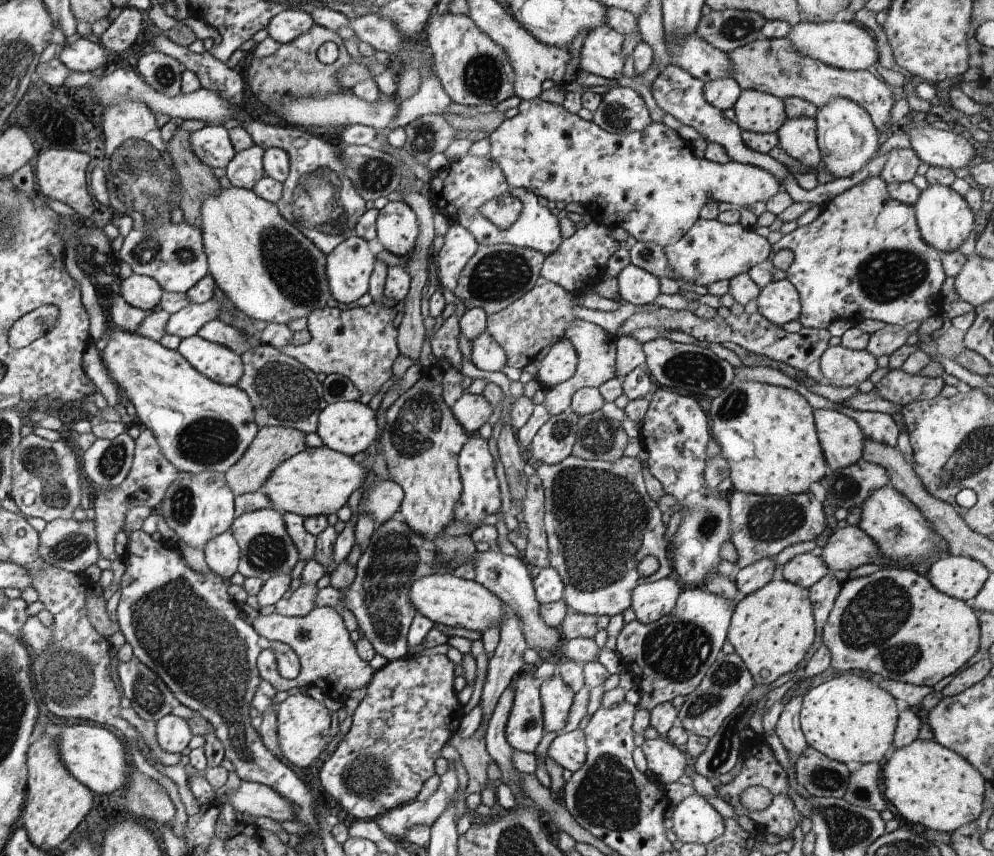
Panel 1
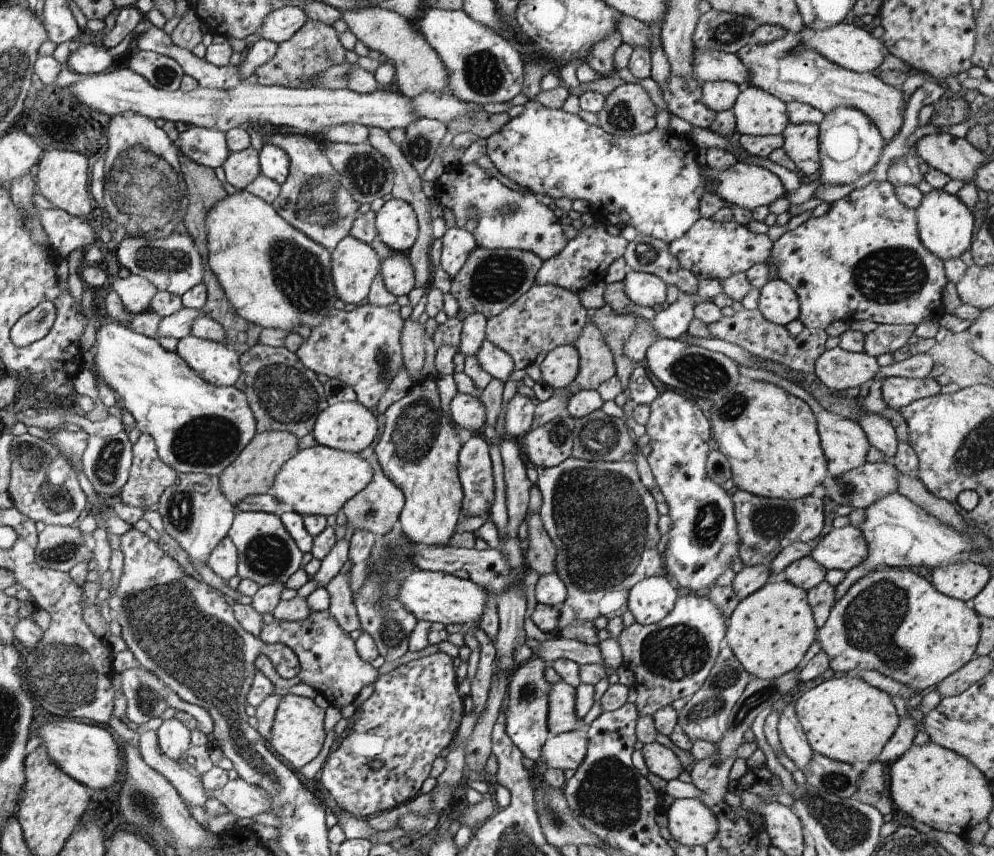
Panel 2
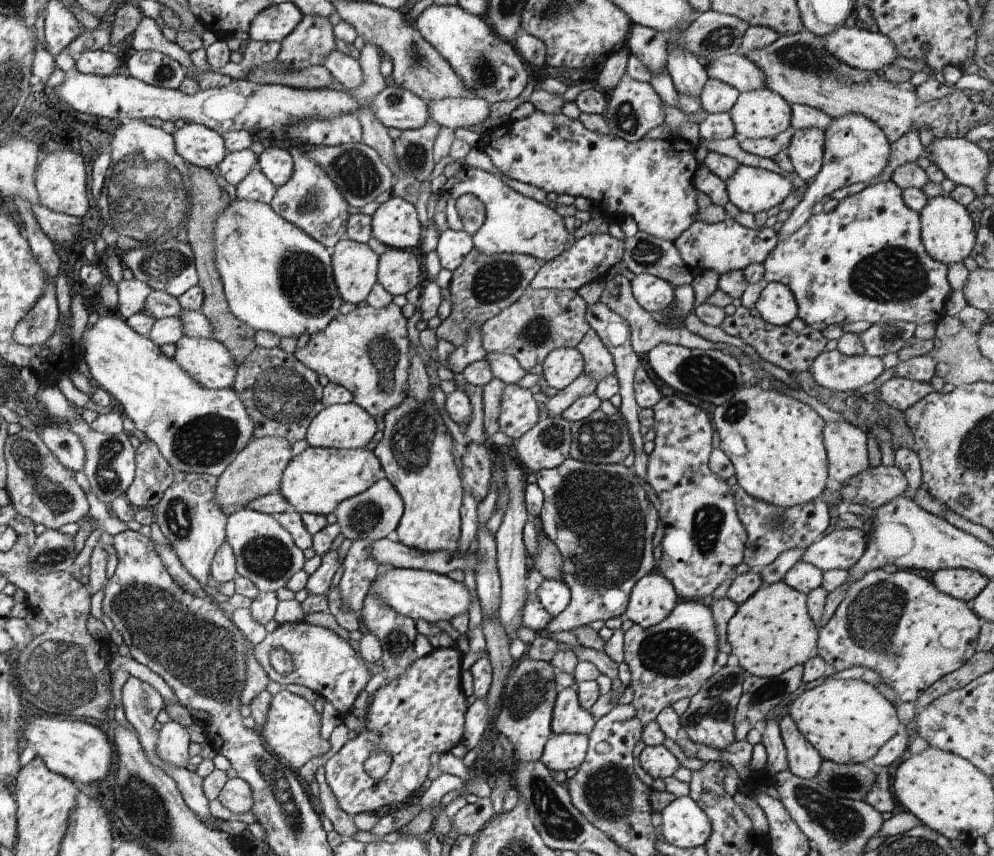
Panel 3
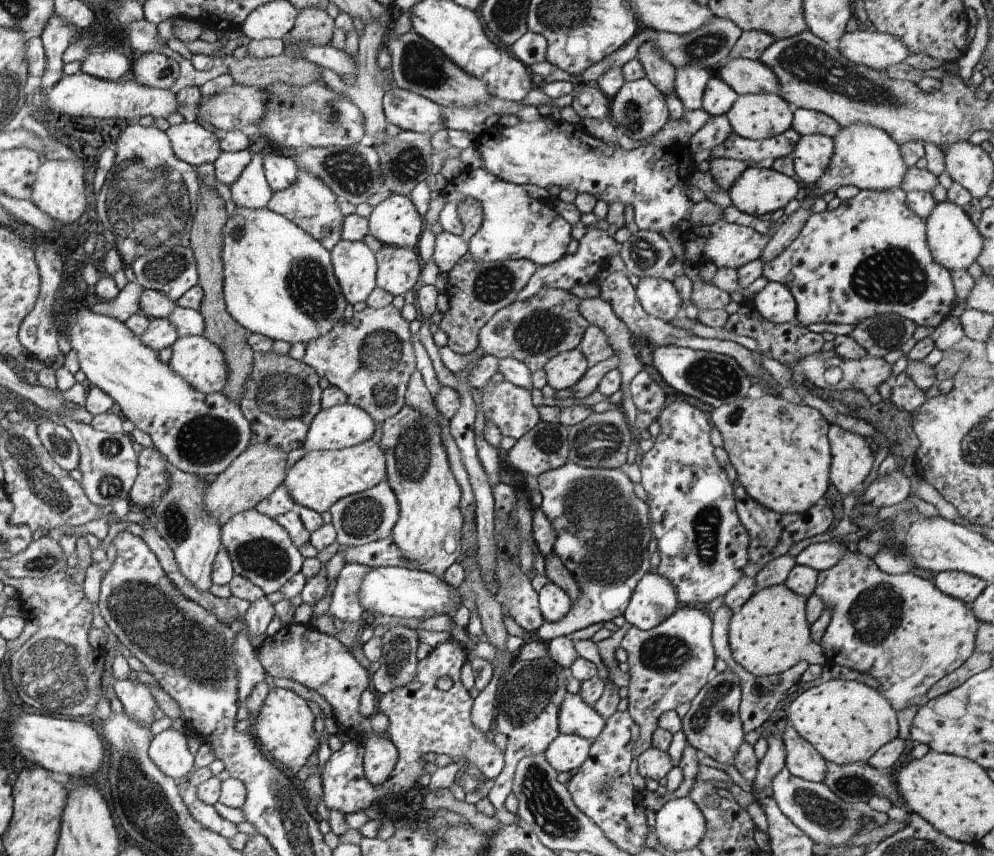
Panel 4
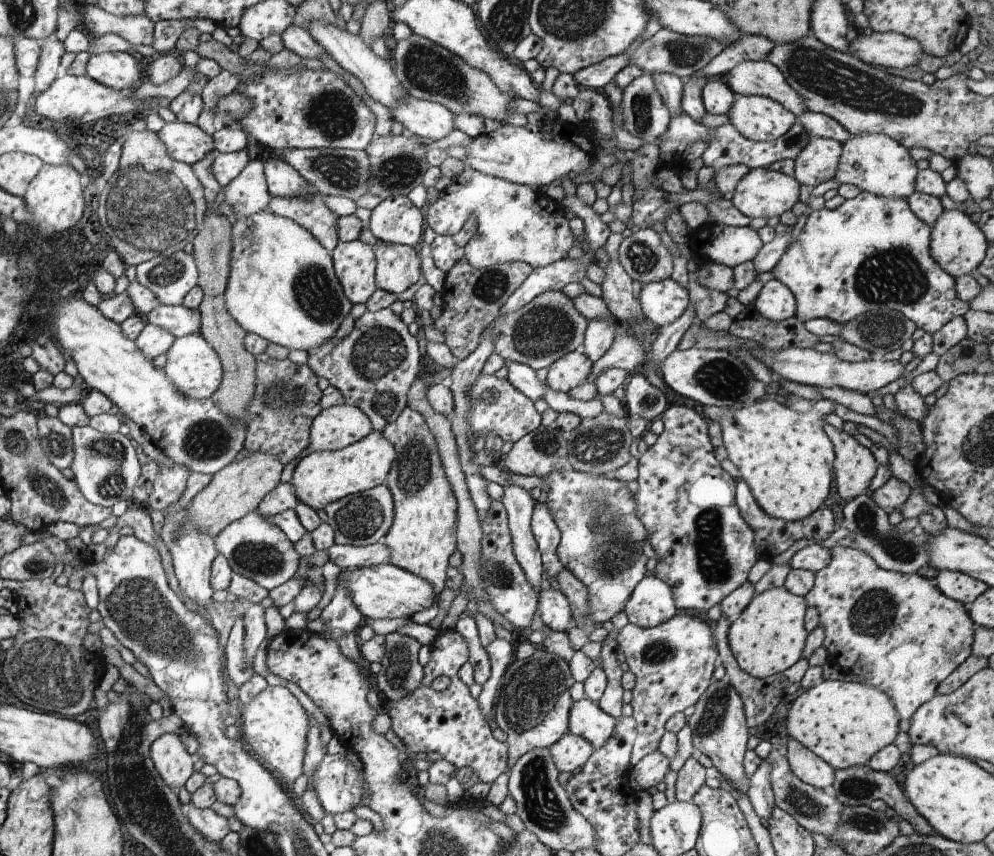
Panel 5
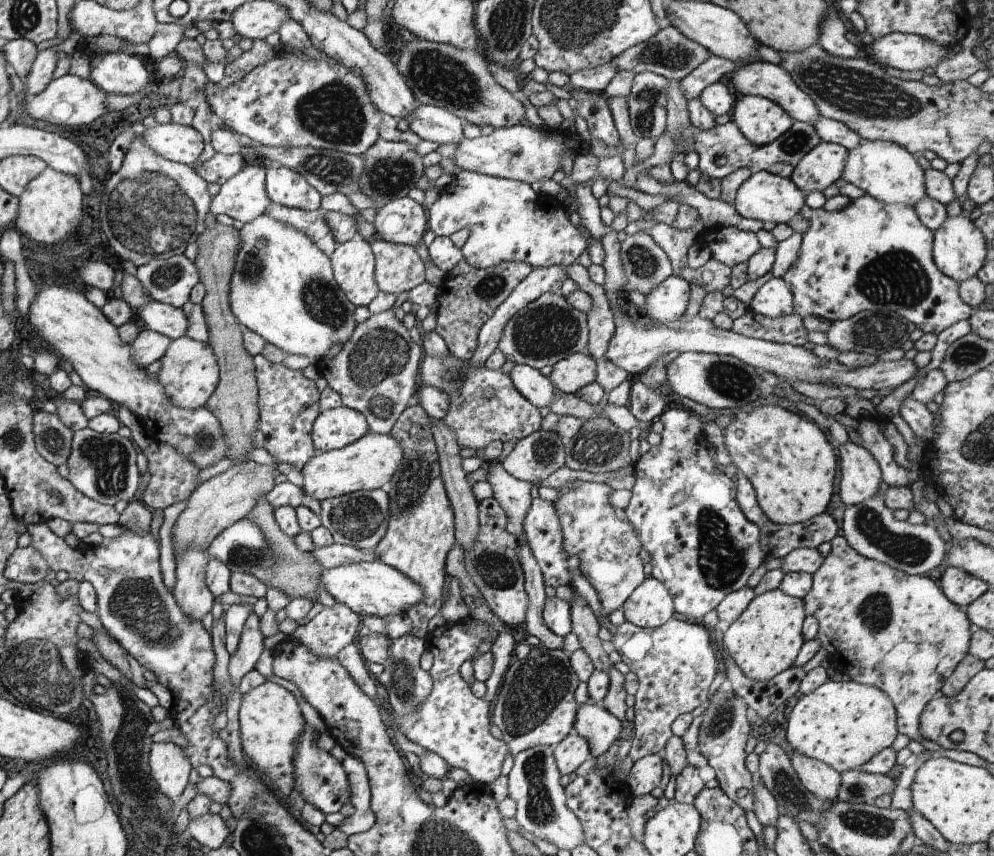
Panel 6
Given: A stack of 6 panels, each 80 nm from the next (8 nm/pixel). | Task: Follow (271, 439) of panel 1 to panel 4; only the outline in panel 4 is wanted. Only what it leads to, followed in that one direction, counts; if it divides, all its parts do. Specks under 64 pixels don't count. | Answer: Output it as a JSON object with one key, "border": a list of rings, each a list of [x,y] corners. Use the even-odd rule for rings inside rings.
{"border":[[[270,443],[250,444],[224,473],[218,475],[216,481],[206,485],[205,513],[217,518],[222,526],[237,514],[254,509],[258,502],[284,484],[288,475],[286,460],[287,452],[282,447]]]}

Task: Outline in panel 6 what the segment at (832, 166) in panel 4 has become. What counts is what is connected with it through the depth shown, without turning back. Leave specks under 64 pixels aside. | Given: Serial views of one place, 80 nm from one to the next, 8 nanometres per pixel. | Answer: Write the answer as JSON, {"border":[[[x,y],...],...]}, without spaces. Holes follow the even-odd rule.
{"border":[[[861,139],[858,146],[848,150],[841,177],[862,189],[876,200],[911,206],[927,194],[925,189],[925,170],[920,167],[917,156],[903,146],[880,139]]]}

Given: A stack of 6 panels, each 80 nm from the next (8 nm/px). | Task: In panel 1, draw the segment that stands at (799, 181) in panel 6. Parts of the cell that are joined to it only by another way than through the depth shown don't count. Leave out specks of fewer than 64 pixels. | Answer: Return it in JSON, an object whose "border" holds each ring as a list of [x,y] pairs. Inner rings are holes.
{"border":[[[814,117],[787,118],[777,130],[779,145],[792,158],[798,159],[808,171],[819,168],[821,152],[817,143],[817,122]]]}

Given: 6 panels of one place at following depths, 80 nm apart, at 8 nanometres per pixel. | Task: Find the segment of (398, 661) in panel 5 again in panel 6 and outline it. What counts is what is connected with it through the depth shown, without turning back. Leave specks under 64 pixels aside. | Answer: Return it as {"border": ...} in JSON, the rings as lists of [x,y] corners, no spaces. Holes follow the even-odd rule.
{"border":[[[412,635],[397,639],[390,638],[390,656],[383,665],[384,670],[378,675],[378,680],[387,690],[386,705],[396,716],[413,711],[434,687],[433,678],[420,664],[422,653],[426,650],[427,645],[423,638]]]}

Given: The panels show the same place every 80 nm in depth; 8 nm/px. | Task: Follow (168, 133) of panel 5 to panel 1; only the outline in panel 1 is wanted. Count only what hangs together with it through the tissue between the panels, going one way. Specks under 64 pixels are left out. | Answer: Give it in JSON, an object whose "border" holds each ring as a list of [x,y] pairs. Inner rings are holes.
{"border":[[[220,124],[192,132],[190,144],[194,154],[211,168],[227,168],[237,154],[229,130]]]}

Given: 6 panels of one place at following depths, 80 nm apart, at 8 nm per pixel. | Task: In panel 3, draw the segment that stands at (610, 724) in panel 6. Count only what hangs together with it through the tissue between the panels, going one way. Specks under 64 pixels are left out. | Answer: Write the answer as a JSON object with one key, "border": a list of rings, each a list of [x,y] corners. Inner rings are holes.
{"border":[[[575,686],[559,688],[551,720],[554,733],[578,733],[588,736],[595,722],[590,711],[580,706]]]}

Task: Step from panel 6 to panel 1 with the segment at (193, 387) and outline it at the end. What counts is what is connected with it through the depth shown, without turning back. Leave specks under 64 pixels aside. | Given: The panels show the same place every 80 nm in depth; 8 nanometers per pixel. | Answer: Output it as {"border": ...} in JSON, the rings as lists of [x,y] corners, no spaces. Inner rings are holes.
{"border":[[[198,334],[182,339],[177,351],[185,355],[194,367],[197,367],[203,375],[213,379],[214,382],[225,385],[237,385],[244,376],[244,363],[242,362],[241,355],[237,351],[233,351],[230,347],[203,339]]]}

